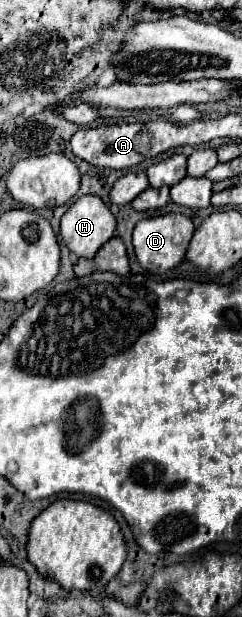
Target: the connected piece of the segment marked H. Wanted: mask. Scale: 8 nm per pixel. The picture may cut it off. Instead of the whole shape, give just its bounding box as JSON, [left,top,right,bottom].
[61,195,117,259]

